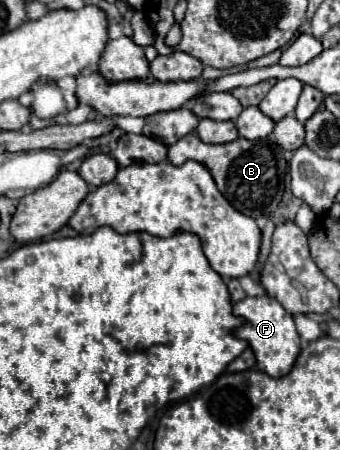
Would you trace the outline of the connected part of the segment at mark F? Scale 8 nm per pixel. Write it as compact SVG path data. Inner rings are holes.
M267 295L245 297L243 301L233 305L233 315L245 319L245 323L235 329L235 337L245 339L251 345L259 371L267 373L269 377L287 375L291 371L291 365L295 363L295 357L299 355L301 339L295 329L293 317L281 307L281 303L277 303L275 299L271 299Z

